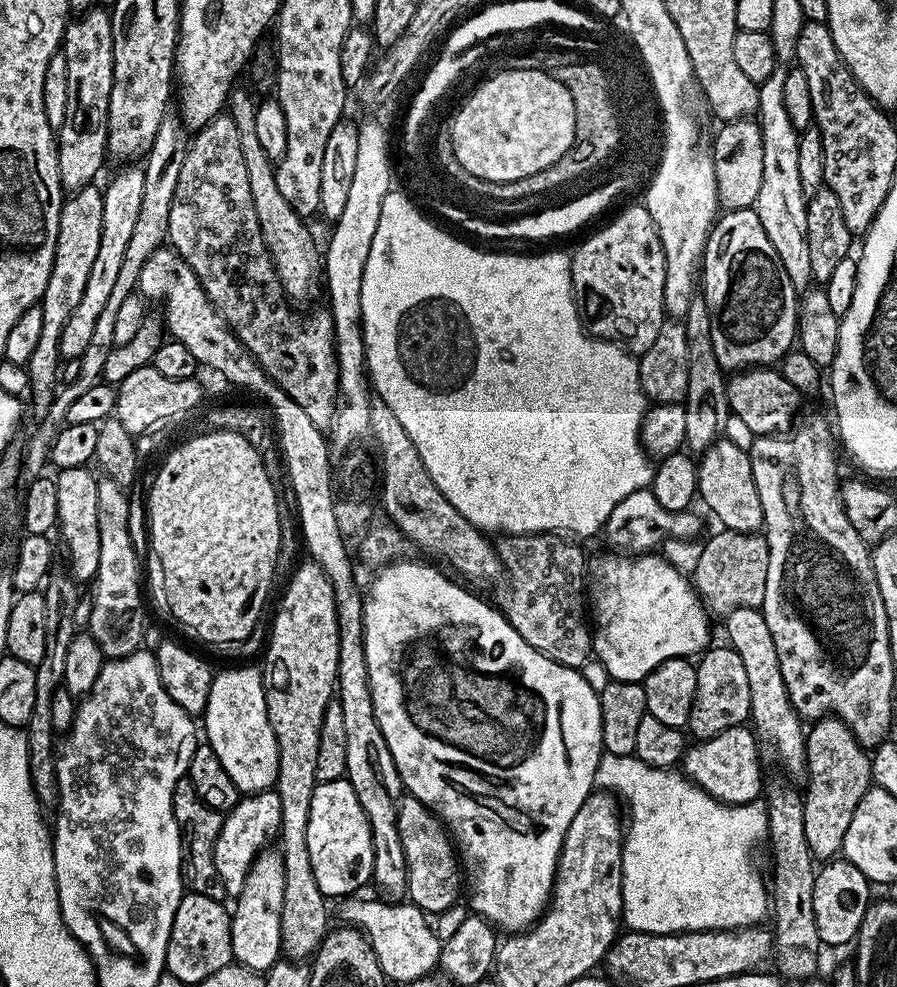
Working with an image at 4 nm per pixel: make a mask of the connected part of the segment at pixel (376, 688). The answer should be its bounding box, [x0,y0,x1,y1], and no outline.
[364,558,604,934]

